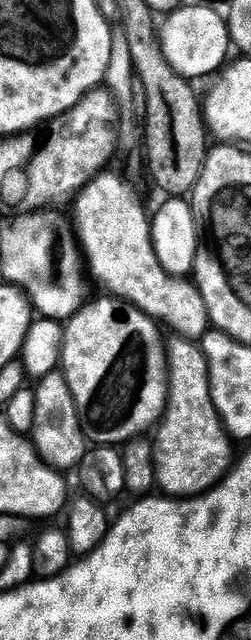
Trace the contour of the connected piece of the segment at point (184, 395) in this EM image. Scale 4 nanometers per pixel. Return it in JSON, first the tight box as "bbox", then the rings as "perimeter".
{"bbox":[155,335,234,499],"perimeter":[[[172,335],[167,338],[168,405],[155,430],[156,485],[161,494],[177,499],[198,497],[220,484],[234,464],[233,438],[220,421],[211,398],[207,359],[195,340]]]}

